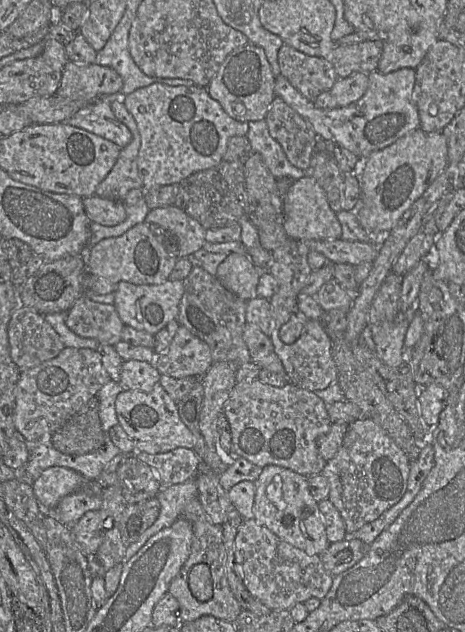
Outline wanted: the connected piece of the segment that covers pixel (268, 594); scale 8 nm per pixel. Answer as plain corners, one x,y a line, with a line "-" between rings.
254,518
244,520
237,532
234,559
248,592
270,610
290,610
294,605
304,603
309,598
321,600
332,586
333,576
325,571
320,556
308,555
303,550
290,545
265,526
259,525

